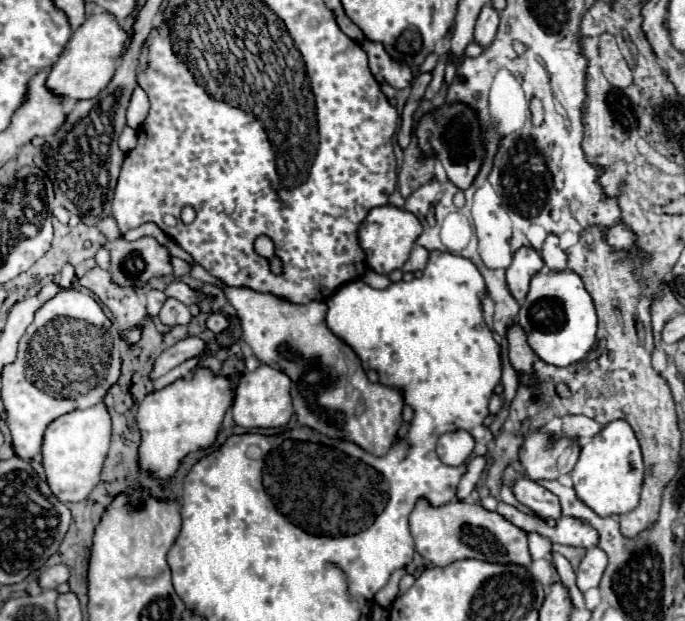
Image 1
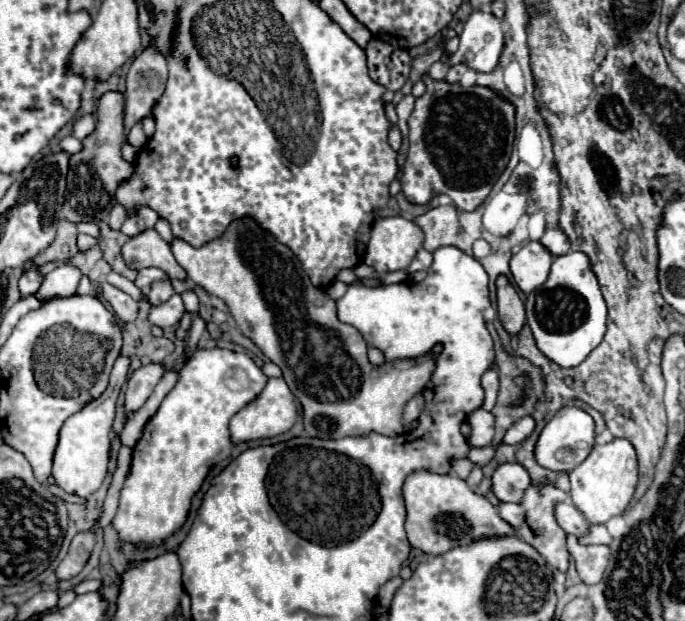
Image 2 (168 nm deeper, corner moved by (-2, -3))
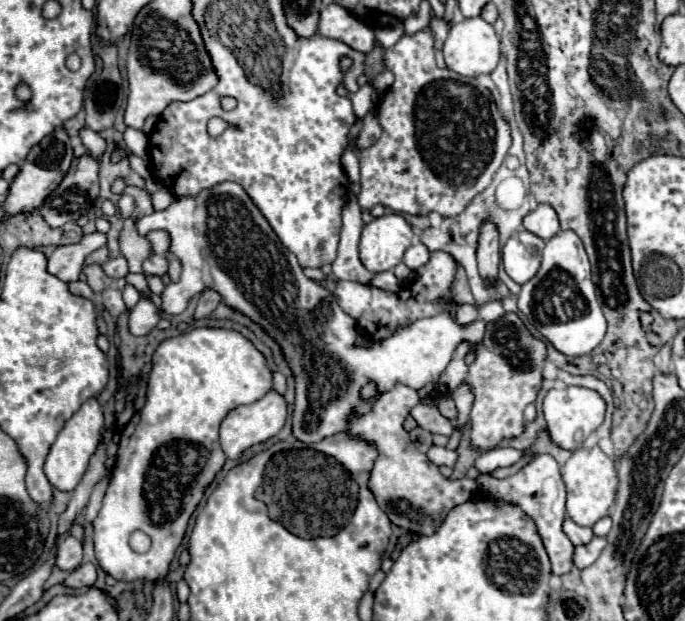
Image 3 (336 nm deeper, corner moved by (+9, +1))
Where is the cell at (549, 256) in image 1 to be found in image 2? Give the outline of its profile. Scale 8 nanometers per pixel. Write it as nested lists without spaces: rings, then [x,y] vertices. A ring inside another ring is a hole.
[[[546,227],[546,233],[542,235],[540,243],[542,243],[552,255],[566,255],[566,253],[570,251],[568,237],[564,235],[564,231],[560,231],[560,227]]]

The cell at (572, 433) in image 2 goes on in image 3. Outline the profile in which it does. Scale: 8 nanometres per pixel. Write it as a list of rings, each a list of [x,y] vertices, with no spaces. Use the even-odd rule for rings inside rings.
[[[555,387],[545,395],[543,415],[547,421],[547,431],[549,431],[551,443],[565,449],[565,451],[575,451],[593,433],[593,429],[597,429],[603,423],[605,401],[591,389]]]

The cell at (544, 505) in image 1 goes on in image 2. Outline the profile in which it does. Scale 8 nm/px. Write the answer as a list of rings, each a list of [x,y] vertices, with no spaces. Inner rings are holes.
[[[560,503],[556,507],[556,519],[558,519],[558,525],[574,537],[588,533],[588,527],[590,527],[588,521],[584,519],[584,515],[572,503]]]

